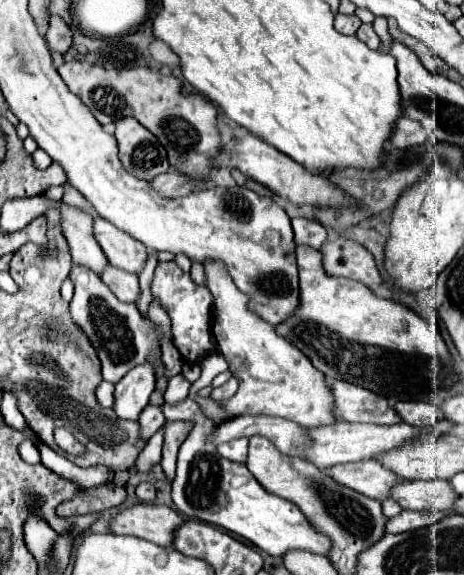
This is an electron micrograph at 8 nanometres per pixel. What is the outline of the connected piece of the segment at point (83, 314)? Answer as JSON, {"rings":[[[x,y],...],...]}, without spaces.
{"rings":[[[72,265],[70,279],[74,283],[74,299],[70,301],[72,321],[86,333],[100,359],[102,377],[110,383],[118,383],[134,365],[144,363],[150,351],[156,351],[156,339],[152,323],[146,321],[134,303],[122,303],[118,297],[100,281],[100,277],[82,267]]]}

